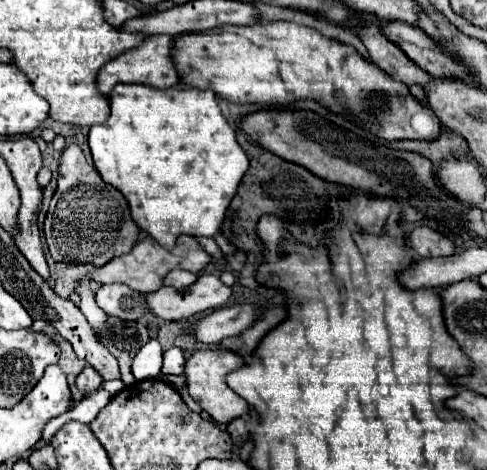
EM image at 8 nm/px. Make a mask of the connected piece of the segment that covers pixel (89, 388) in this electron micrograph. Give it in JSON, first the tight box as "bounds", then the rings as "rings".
{"bounds":[76,366,102,394],"rings":[[[84,366],[84,370],[78,374],[76,378],[76,388],[84,394],[84,392],[96,392],[102,384],[102,376],[92,368],[92,366]]]}

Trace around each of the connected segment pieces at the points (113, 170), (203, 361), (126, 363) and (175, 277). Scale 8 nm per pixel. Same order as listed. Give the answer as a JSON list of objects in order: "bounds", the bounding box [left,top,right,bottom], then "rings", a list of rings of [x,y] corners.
[{"bounds":[88,84,248,248],"rings":[[[118,84],[112,92],[110,92],[110,118],[104,124],[92,126],[88,133],[88,145],[92,158],[94,158],[94,166],[100,172],[102,180],[112,184],[114,188],[118,188],[132,210],[132,220],[146,230],[160,246],[170,248],[174,246],[176,238],[180,234],[188,234],[188,236],[216,236],[220,232],[224,214],[236,194],[238,182],[242,180],[242,174],[246,174],[246,166],[248,166],[248,156],[246,152],[240,148],[240,144],[236,142],[236,132],[234,128],[228,124],[228,120],[224,118],[224,114],[220,112],[220,106],[216,102],[216,94],[212,90],[198,90],[198,88],[166,88],[166,90],[156,90],[150,86],[140,86],[140,84]]]},{"bounds":[184,348,248,424],"rings":[[[206,348],[206,350],[196,350],[188,360],[186,360],[186,370],[184,370],[184,376],[188,378],[188,390],[190,390],[190,396],[202,406],[202,410],[206,410],[218,424],[230,424],[232,420],[240,418],[240,416],[246,416],[248,414],[248,402],[234,394],[228,384],[226,384],[226,374],[242,368],[246,362],[242,356],[230,352],[230,350],[224,350],[224,348]]]},{"bounds":[100,318,148,384],"rings":[[[108,318],[104,332],[100,334],[102,344],[114,354],[120,364],[120,374],[124,384],[134,384],[134,376],[130,370],[132,358],[136,352],[148,342],[146,326],[140,322],[128,322],[120,318]]]},{"bounds":[164,268,198,290],"rings":[[[176,268],[176,270],[172,270],[172,272],[164,278],[164,284],[166,284],[166,286],[172,286],[172,288],[176,288],[176,290],[186,290],[188,286],[194,284],[194,280],[198,280],[198,276],[196,276],[194,272]]]}]

